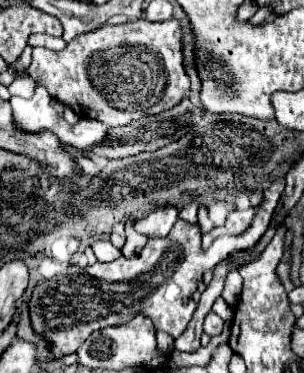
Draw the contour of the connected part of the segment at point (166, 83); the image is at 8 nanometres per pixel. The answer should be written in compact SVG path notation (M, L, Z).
M140 18L80 34L60 52L34 48L28 74L78 116L96 118L108 126L126 126L142 116L170 110L186 96L190 80L184 70L182 48L182 28L176 18L164 22Z

